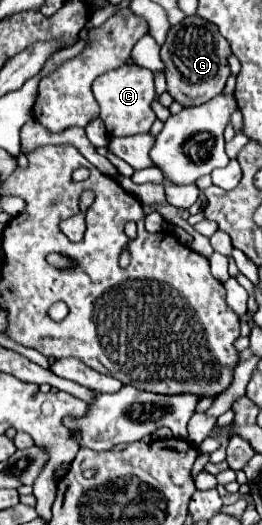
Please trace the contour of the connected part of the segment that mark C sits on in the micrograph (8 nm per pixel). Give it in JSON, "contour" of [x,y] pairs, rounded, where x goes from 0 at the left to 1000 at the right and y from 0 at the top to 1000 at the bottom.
{"contour":[[[469,124],[454,131],[408,135],[393,147],[363,150],[355,158],[355,181],[385,204],[385,230],[401,234],[416,257],[431,261],[485,261],[485,257],[531,257],[561,253],[584,230],[599,227],[576,192],[592,189],[592,162],[584,162],[584,139],[523,128],[523,124]]]}

